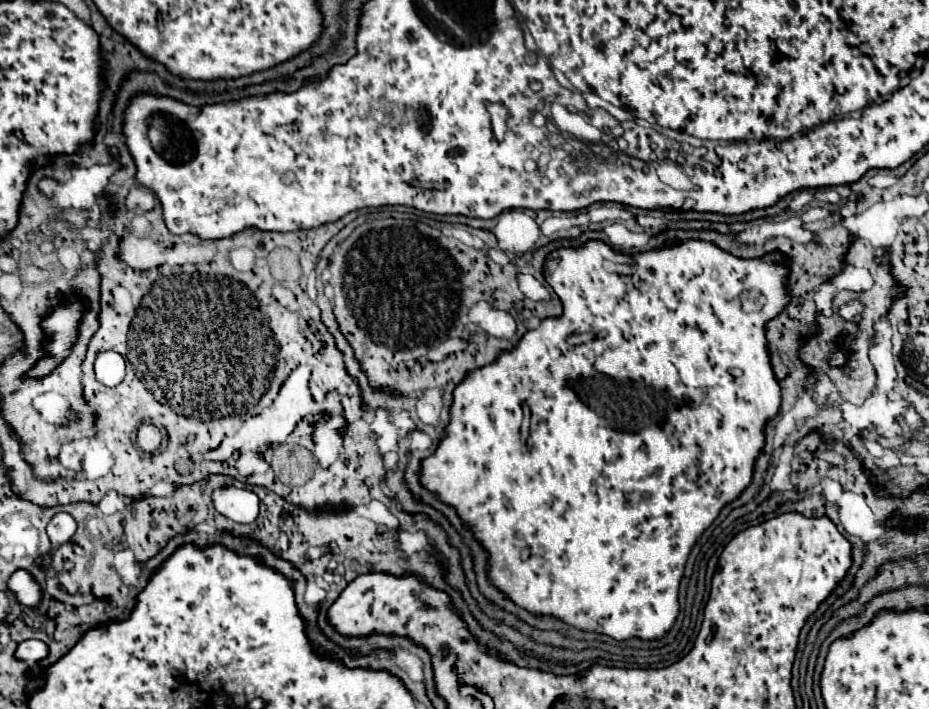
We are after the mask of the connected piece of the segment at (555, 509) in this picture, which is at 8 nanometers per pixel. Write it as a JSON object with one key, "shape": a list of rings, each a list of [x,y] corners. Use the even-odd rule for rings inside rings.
{"shape":[[[699,239],[679,243],[667,241],[659,249],[637,253],[633,257],[625,255],[625,259],[602,259],[618,258],[618,255],[621,255],[619,251],[612,250],[603,241],[587,241],[581,247],[561,247],[547,255],[543,277],[561,299],[563,313],[559,317],[543,319],[539,327],[525,333],[510,353],[499,355],[491,365],[469,371],[457,383],[453,389],[453,403],[449,407],[449,423],[443,431],[443,439],[439,441],[435,453],[421,461],[419,483],[435,493],[441,503],[453,507],[463,525],[467,525],[473,531],[473,537],[489,551],[489,581],[515,605],[527,609],[531,615],[557,617],[571,627],[609,635],[617,641],[633,637],[657,641],[669,633],[679,615],[679,583],[695,539],[715,521],[725,503],[735,501],[749,487],[755,461],[765,447],[765,425],[779,413],[781,385],[773,373],[765,325],[791,303],[787,291],[789,257],[781,251],[773,251],[759,259],[739,259],[721,247]],[[611,263],[635,263],[637,269],[631,275],[619,275],[607,271]],[[745,291],[751,291],[751,309],[745,309],[741,301]],[[735,369],[741,371],[739,377],[731,373]],[[523,403],[531,409],[531,429],[525,445],[519,439]]]}

